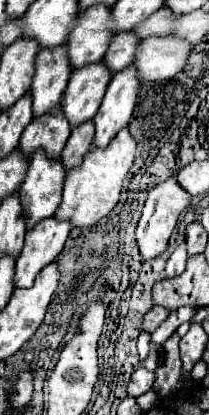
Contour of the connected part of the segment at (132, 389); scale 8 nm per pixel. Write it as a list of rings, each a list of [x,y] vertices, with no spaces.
[[[137,368],[133,372],[133,376],[131,376],[131,382],[127,386],[127,392],[129,392],[129,396],[135,396],[137,398],[137,396],[145,394],[147,390],[151,390],[153,382],[155,382],[155,374],[153,372],[149,372],[147,368]]]

